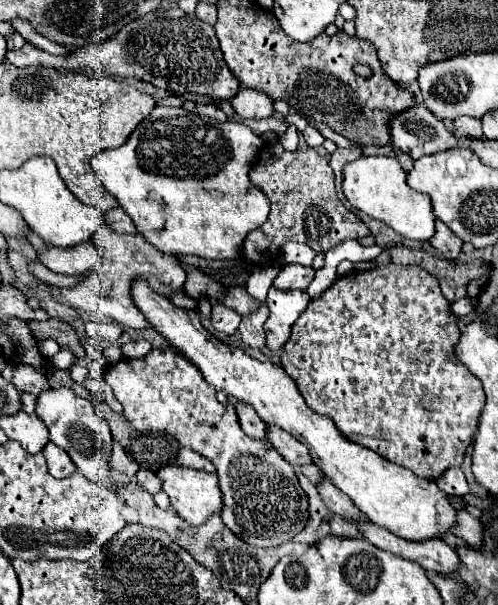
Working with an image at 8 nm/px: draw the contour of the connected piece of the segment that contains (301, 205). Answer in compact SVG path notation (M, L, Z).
M269 143L253 165L249 177L271 201L269 219L245 239L243 255L251 263L273 261L287 241L301 241L317 253L327 253L345 239L361 239L369 235L367 225L339 201L335 173L329 167L329 161L315 149L289 153L279 143Z

